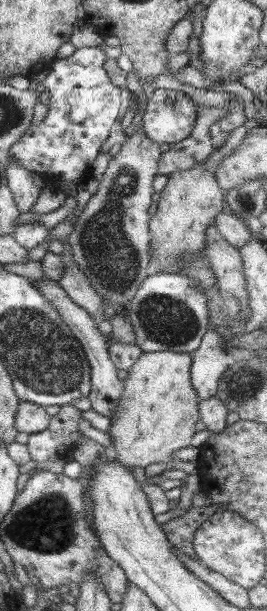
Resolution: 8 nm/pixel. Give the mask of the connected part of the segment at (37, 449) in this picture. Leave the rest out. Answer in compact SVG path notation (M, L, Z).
M72 404L51 411L48 428L29 435L27 448L31 460L37 464L66 459L77 448L78 438L83 437L79 428L82 419L82 412Z

